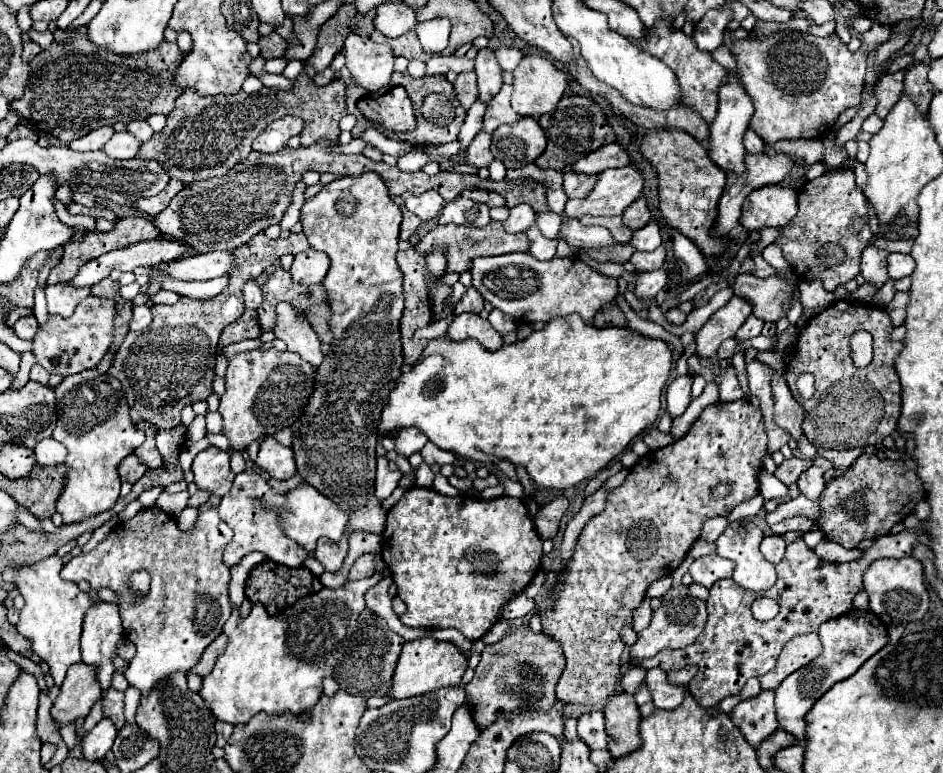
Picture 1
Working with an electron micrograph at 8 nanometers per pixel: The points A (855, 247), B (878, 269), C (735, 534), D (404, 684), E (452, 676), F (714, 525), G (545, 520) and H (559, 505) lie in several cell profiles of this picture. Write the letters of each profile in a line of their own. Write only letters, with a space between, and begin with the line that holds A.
A
B
C
D E
F
G H

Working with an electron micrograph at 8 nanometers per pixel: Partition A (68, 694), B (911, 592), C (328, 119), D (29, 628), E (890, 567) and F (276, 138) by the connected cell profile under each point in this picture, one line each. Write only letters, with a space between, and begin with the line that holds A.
A
B E
C
D
F

